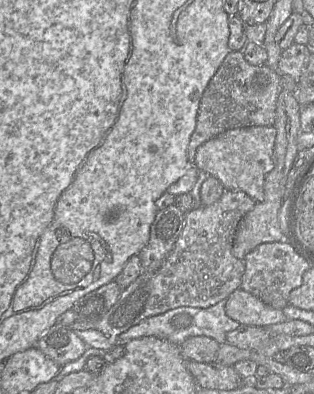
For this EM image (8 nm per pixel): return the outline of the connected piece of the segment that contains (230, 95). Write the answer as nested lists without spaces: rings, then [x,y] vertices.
[[[230,51],[201,97],[195,130],[187,149],[189,165],[194,164],[196,150],[200,145],[227,130],[274,125],[281,90],[282,77],[276,70],[267,64],[252,65],[241,51]]]

